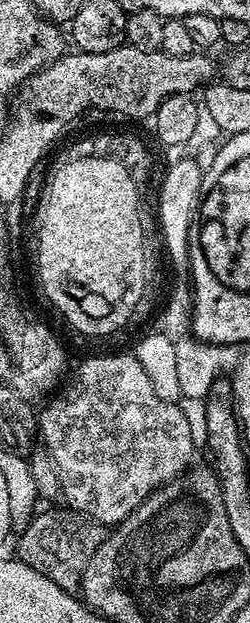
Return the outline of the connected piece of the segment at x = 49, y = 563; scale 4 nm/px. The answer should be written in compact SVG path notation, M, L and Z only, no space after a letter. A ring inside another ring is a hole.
M49 510L46 514L34 513L33 519L20 531L16 557L26 562L35 572L47 576L58 588L73 592L80 587L81 578L89 567L91 556L95 556L103 541L103 534L96 525L87 524L84 514ZM89 525L89 526L85 526Z

